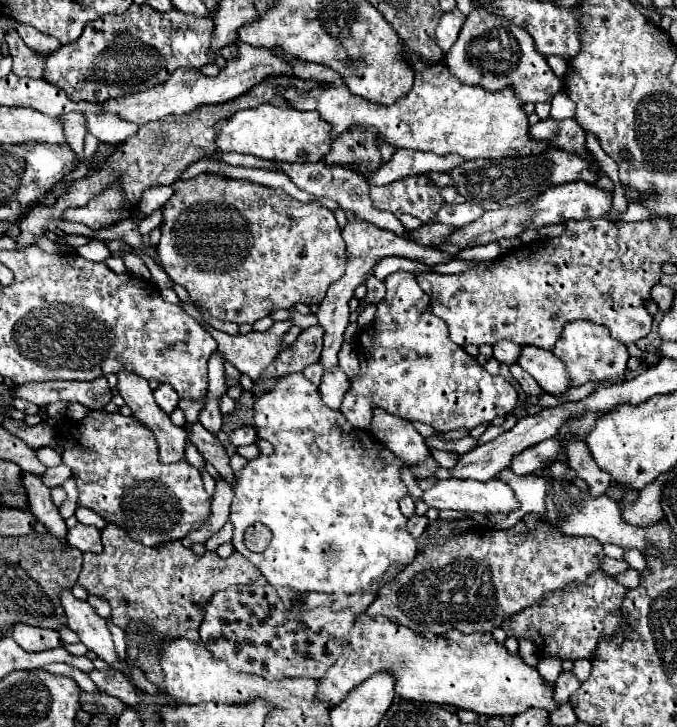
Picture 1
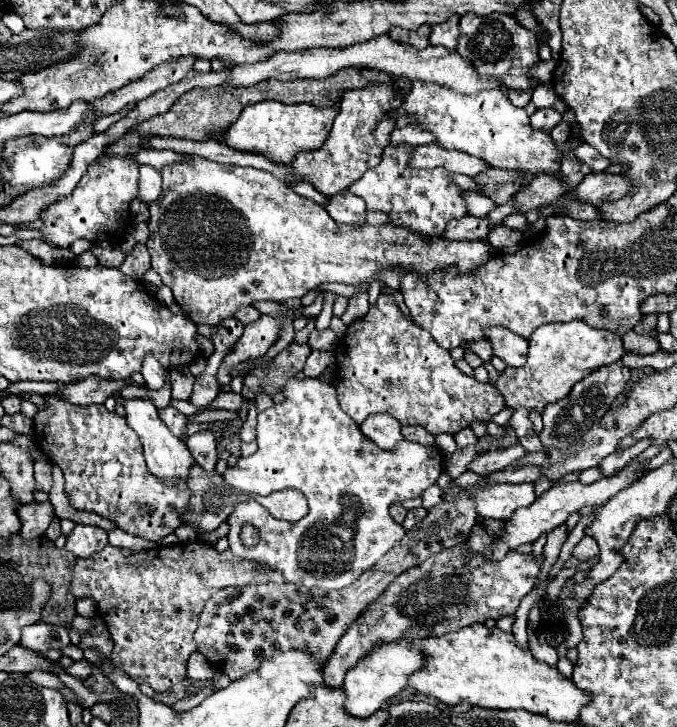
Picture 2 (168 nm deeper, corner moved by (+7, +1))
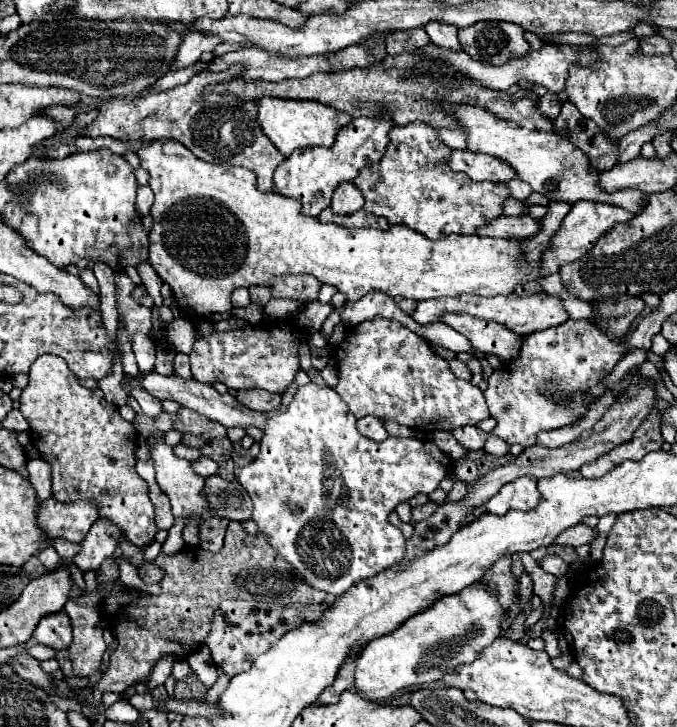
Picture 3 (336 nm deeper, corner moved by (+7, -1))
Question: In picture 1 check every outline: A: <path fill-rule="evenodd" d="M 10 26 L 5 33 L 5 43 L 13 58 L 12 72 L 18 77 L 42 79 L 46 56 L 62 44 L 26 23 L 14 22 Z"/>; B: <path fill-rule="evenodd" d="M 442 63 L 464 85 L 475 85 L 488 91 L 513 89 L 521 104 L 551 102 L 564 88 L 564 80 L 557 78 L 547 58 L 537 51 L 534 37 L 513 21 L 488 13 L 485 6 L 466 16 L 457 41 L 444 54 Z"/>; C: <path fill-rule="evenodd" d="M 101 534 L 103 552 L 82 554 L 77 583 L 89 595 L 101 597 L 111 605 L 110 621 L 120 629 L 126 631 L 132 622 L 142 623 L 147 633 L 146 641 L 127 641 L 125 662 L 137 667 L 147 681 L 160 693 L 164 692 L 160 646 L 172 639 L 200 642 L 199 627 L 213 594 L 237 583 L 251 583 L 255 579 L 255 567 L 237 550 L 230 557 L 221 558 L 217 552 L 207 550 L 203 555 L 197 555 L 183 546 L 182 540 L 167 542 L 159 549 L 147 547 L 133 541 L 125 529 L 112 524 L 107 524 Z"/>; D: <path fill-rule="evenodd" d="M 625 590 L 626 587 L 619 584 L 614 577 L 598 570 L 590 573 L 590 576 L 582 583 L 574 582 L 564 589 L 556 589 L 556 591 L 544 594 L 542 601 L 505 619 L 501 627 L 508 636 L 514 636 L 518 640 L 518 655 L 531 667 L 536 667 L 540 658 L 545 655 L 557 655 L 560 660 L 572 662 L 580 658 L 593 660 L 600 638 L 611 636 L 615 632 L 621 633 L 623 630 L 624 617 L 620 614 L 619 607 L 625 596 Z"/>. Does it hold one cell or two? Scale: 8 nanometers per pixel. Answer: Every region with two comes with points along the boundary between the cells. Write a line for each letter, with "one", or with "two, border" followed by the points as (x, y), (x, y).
A: two, border (11, 27), (26, 44), (45, 56)
B: one
C: one
D: two, border (518, 640), (521, 637), (528, 638), (541, 656)

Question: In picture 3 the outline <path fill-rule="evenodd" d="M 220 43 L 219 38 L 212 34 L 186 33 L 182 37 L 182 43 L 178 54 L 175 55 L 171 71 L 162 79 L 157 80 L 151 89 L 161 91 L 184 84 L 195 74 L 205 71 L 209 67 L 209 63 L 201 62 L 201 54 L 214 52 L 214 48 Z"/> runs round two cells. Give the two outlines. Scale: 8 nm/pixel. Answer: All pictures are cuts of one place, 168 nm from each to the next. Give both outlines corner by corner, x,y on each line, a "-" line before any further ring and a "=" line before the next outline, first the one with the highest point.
189,32
182,37
178,54
175,55
175,62
172,64
173,70
186,68
200,60
204,52
214,52
214,48
220,44
219,38
212,34
=
198,60
198,62
186,68
179,68
178,70
171,69
171,71
168,72
168,74
165,74
162,79
157,80
157,82
151,86
151,89
161,91
184,84
185,82
188,82
192,76
205,71
208,67
209,63

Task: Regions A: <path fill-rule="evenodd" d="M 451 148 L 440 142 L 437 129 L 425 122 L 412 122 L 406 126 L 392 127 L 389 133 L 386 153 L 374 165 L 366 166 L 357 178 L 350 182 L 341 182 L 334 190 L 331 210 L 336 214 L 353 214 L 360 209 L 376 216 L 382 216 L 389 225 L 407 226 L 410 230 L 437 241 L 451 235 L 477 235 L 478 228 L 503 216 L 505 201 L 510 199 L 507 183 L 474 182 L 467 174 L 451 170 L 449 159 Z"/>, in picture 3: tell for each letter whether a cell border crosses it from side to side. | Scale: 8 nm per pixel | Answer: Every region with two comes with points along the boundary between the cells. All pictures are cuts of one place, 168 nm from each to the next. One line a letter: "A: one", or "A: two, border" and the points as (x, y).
A: two, border (353, 181), (363, 197), (363, 208)

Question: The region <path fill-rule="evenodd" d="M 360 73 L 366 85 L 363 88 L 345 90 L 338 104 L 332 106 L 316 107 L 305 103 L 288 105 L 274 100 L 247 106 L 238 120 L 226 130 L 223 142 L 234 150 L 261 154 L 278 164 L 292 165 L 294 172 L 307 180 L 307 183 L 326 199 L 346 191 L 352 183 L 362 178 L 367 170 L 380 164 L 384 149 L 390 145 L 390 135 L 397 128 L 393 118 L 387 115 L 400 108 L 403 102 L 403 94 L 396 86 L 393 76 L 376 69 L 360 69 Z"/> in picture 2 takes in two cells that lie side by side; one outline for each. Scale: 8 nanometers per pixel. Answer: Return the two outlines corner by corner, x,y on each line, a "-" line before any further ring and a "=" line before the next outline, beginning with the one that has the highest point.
360,69
360,73
366,85
343,92
338,102
338,115
326,142
318,150
300,152
291,163
294,172
326,199
346,191
367,170
378,166
384,149
390,145
390,135
397,128
393,118
387,117
403,102
403,94
396,86
395,78
376,69
=
274,100
257,102
242,110
238,120
226,130
223,142
234,150
261,154
278,164
291,165
300,152
321,148
338,112
338,104
316,107
305,103
288,105

